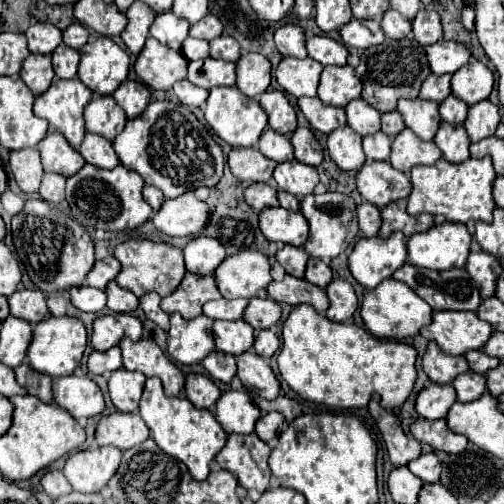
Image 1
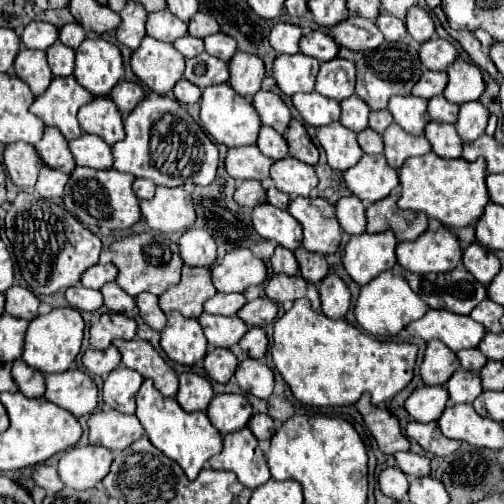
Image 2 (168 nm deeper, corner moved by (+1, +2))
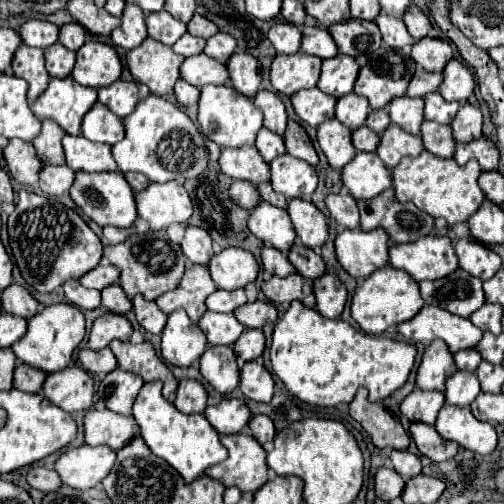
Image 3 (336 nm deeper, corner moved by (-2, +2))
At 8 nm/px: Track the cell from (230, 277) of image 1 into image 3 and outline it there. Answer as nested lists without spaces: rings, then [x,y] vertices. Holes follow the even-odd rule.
[[[238,247],[222,249],[208,263],[208,271],[210,271],[216,287],[226,289],[226,291],[246,287],[248,283],[252,283],[258,275],[258,269],[260,267],[258,267],[254,255],[244,249],[238,249]]]

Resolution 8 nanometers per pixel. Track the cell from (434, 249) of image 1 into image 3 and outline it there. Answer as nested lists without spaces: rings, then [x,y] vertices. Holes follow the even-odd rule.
[[[426,235],[414,243],[392,245],[388,255],[392,267],[406,271],[418,283],[424,279],[442,279],[458,269],[458,257],[446,235]]]

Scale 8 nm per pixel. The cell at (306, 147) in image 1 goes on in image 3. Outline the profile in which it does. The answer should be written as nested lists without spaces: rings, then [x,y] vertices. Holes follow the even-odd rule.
[[[288,121],[284,141],[286,141],[286,153],[288,155],[292,155],[296,159],[302,159],[302,161],[310,163],[312,167],[316,167],[318,155],[316,155],[312,143],[310,143],[306,131],[296,121]]]

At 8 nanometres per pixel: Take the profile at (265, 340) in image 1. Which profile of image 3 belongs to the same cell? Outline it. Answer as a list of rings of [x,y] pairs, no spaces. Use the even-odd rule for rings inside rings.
[[[244,329],[240,339],[234,343],[234,353],[242,363],[258,359],[262,351],[264,351],[264,333],[260,329]]]

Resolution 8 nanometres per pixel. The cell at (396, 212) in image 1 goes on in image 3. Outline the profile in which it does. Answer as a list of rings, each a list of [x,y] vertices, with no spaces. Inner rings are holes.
[[[386,189],[380,197],[358,201],[360,227],[372,231],[382,227],[392,243],[410,243],[434,231],[434,219],[412,203],[398,203],[394,189]]]

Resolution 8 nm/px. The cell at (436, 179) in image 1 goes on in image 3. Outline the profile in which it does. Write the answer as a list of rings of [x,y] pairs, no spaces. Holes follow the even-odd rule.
[[[422,151],[418,157],[402,157],[400,163],[392,169],[392,187],[400,203],[412,201],[418,209],[424,209],[432,217],[442,217],[448,225],[466,221],[484,201],[484,193],[478,187],[480,165],[468,161],[460,167],[454,159],[440,159],[428,151]]]

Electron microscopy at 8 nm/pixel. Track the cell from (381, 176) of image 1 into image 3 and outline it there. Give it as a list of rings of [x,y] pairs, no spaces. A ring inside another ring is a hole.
[[[356,153],[342,169],[342,183],[354,199],[372,199],[392,187],[392,175],[376,153]]]

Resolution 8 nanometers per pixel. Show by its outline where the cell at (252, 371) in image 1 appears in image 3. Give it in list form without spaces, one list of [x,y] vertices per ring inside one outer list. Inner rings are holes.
[[[248,361],[240,373],[240,391],[252,401],[268,403],[274,395],[274,379],[264,365],[258,361]]]

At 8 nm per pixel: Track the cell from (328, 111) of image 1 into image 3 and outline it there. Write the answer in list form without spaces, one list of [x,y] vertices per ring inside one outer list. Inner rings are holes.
[[[308,89],[298,91],[290,97],[294,113],[310,127],[318,127],[320,123],[334,119],[334,105],[336,99],[328,93],[322,93],[320,89]]]

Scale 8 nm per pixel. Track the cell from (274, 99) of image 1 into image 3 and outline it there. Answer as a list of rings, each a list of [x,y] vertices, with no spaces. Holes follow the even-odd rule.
[[[262,89],[254,97],[254,105],[264,113],[264,127],[278,135],[284,135],[288,115],[286,115],[286,107],[280,101],[280,97],[272,91]]]

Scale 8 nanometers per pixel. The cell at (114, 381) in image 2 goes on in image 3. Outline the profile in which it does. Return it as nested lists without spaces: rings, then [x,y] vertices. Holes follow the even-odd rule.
[[[114,369],[106,377],[100,379],[96,387],[96,395],[100,401],[104,401],[104,405],[110,411],[120,413],[120,415],[130,415],[132,403],[142,385],[144,385],[142,377],[122,371],[122,369]]]

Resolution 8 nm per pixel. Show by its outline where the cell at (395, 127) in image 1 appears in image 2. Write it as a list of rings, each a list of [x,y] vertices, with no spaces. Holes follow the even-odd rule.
[[[383,109],[383,111],[371,111],[371,117],[369,117],[369,127],[377,133],[383,133],[389,125],[393,123],[393,115]]]

